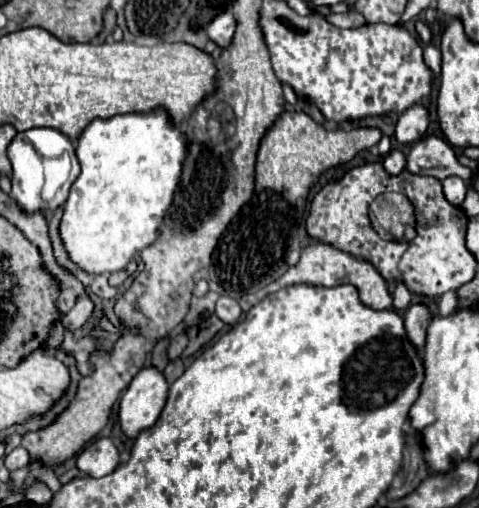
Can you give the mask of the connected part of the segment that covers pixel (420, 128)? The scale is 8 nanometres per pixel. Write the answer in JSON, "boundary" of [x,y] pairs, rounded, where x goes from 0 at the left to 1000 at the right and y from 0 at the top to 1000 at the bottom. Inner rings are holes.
{"boundary":[[[864,205],[835,224],[823,272],[831,276],[831,283],[860,283],[885,268],[889,252],[894,252],[894,217],[877,205]]]}

